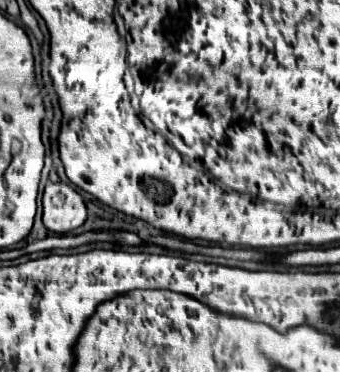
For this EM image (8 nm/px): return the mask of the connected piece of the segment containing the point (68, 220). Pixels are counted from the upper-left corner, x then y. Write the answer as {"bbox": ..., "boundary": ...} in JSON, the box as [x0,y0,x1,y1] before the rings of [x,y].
{"bbox":[43,182,87,234],"boundary":[[[49,182],[43,192],[43,224],[65,234],[79,228],[87,220],[87,208],[83,198],[63,182]]]}

